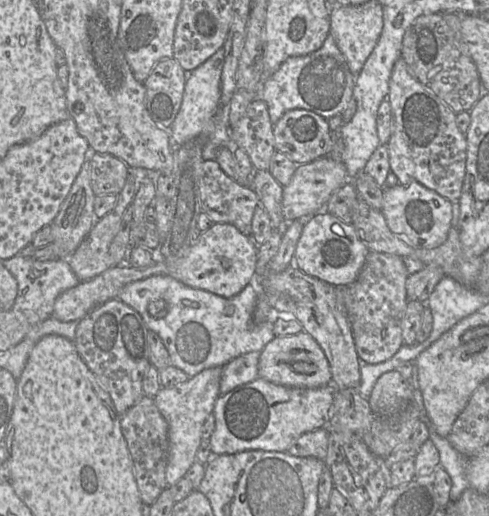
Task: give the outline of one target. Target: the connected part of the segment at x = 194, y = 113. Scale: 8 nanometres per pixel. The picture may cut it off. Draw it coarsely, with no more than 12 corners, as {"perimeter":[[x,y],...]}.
{"perimeter":[[224,49],[187,73],[169,128],[174,146],[205,135],[203,160],[230,139],[220,105]]}

